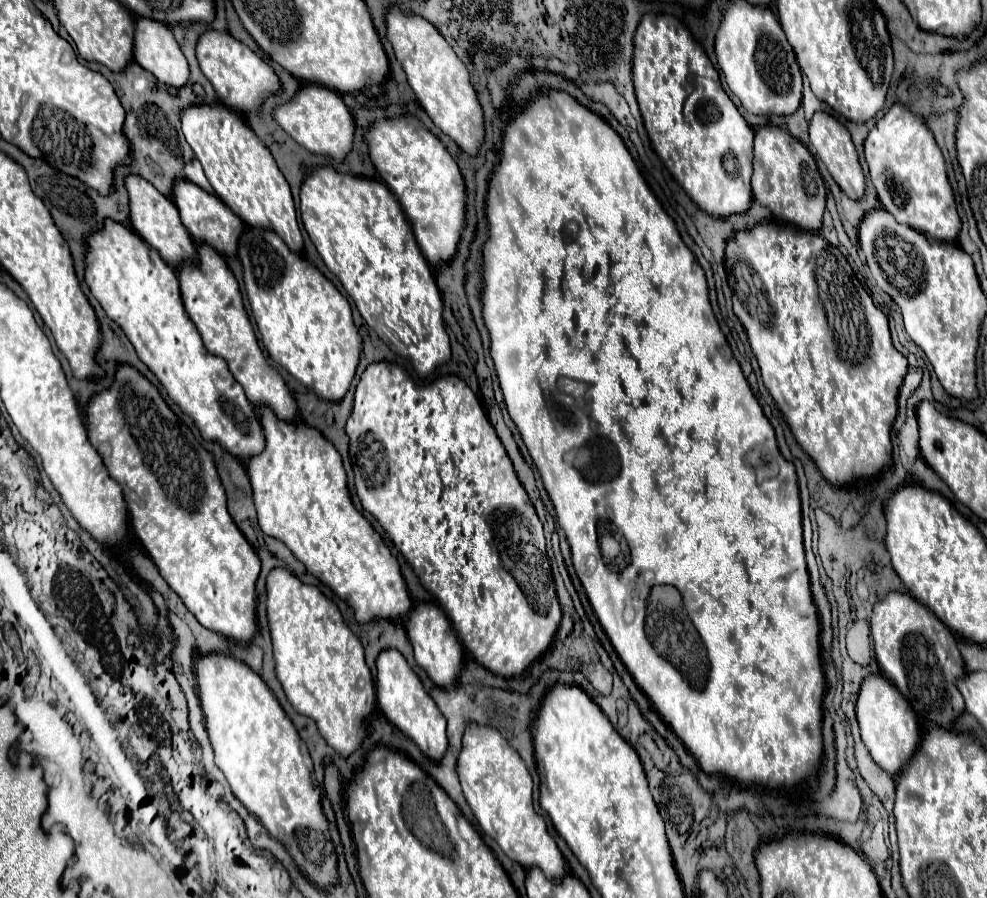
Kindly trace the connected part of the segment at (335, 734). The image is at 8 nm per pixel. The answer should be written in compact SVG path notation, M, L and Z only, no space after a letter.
M273 569L267 577L267 619L273 643L273 657L277 665L277 679L281 681L287 699L301 715L311 717L323 739L343 757L349 757L365 737L365 719L375 709L375 687L365 663L361 641L345 625L337 605L331 605L325 595L311 585L301 583L287 569Z

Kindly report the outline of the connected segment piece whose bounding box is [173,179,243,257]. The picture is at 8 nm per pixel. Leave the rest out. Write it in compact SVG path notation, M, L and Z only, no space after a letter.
M181 179L181 181L175 181L173 185L173 203L177 205L181 221L195 241L203 241L211 245L221 255L229 255L229 257L237 255L237 241L241 235L243 221L219 197L207 193L205 189L197 187L187 179Z

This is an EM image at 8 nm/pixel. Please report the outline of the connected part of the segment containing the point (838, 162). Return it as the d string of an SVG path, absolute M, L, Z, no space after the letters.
M819 111L819 113L813 115L813 119L809 123L809 137L811 137L811 143L817 151L817 155L821 157L821 161L825 163L825 167L829 169L829 173L833 175L833 179L837 181L841 191L847 197L851 197L853 201L859 201L865 193L865 177L863 177L861 165L859 165L859 159L857 159L857 151L855 151L855 145L851 141L847 127L843 123L839 123L833 115Z

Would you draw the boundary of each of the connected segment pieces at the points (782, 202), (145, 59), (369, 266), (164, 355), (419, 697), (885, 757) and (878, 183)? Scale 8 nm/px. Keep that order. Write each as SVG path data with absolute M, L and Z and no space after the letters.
M759 127L755 131L755 159L753 159L753 197L771 213L805 231L819 231L825 213L825 183L809 149L795 139L785 127Z
M147 17L135 21L133 59L169 87L181 89L189 79L187 59L173 33L159 21L149 21Z
M317 167L315 171L311 171L311 175L305 177L301 185L301 219L327 269L337 275L365 323L383 341L389 341L389 337L393 337L395 341L397 337L407 347L407 355L413 365L419 365L421 361L421 373L417 373L419 377L431 375L439 365L451 359L451 345L441 317L443 303L439 289L435 285L427 259L417 247L411 225L401 205L381 181L355 177L351 173L339 173L333 167Z
M107 219L105 227L93 237L89 237L89 241L85 243L85 283L89 285L93 297L101 303L107 317L123 329L127 339L133 343L139 359L157 375L157 379L167 389L169 397L181 407L185 415L195 421L203 439L221 443L231 455L239 459L247 459L261 453L265 449L265 439L255 407L245 397L241 385L231 375L227 363L205 349L199 331L185 313L179 293L177 271L169 263L165 263L163 257L155 249L151 249L139 235L135 235L125 225L117 225L117 221L111 219Z
M385 649L379 653L377 661L377 703L383 715L409 739L417 743L417 747L433 761L439 761L447 749L447 723L435 701L423 689L423 683L409 667L407 659L397 649Z
M871 673L861 683L855 711L861 727L863 745L867 747L873 761L877 761L877 765L881 765L881 769L885 769L891 775L899 773L901 767L909 761L909 757L915 753L919 741L917 715L913 713L911 705L905 701L905 697L901 697L901 693L897 693L897 687L889 679Z
M895 103L885 113L885 117L879 119L875 123L875 127L869 131L869 135L865 139L865 159L867 159L869 175L871 175L871 181L873 181L875 189L877 189L881 205L897 221L921 231L929 239L947 241L947 243L957 239L959 229L961 229L961 221L959 221L959 215L957 215L957 207L955 207L951 185L947 181L943 153L937 147L935 135L931 133L931 129L927 127L927 123L921 117L911 113L903 103Z

